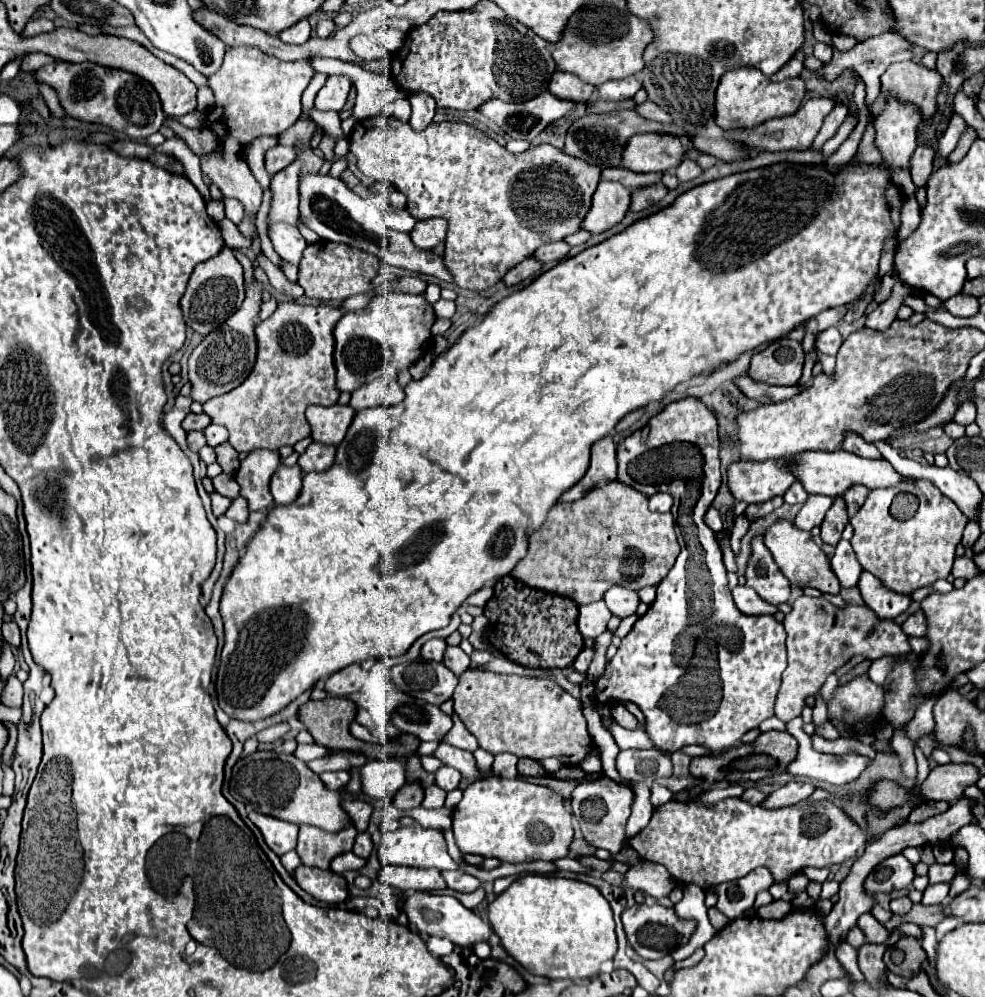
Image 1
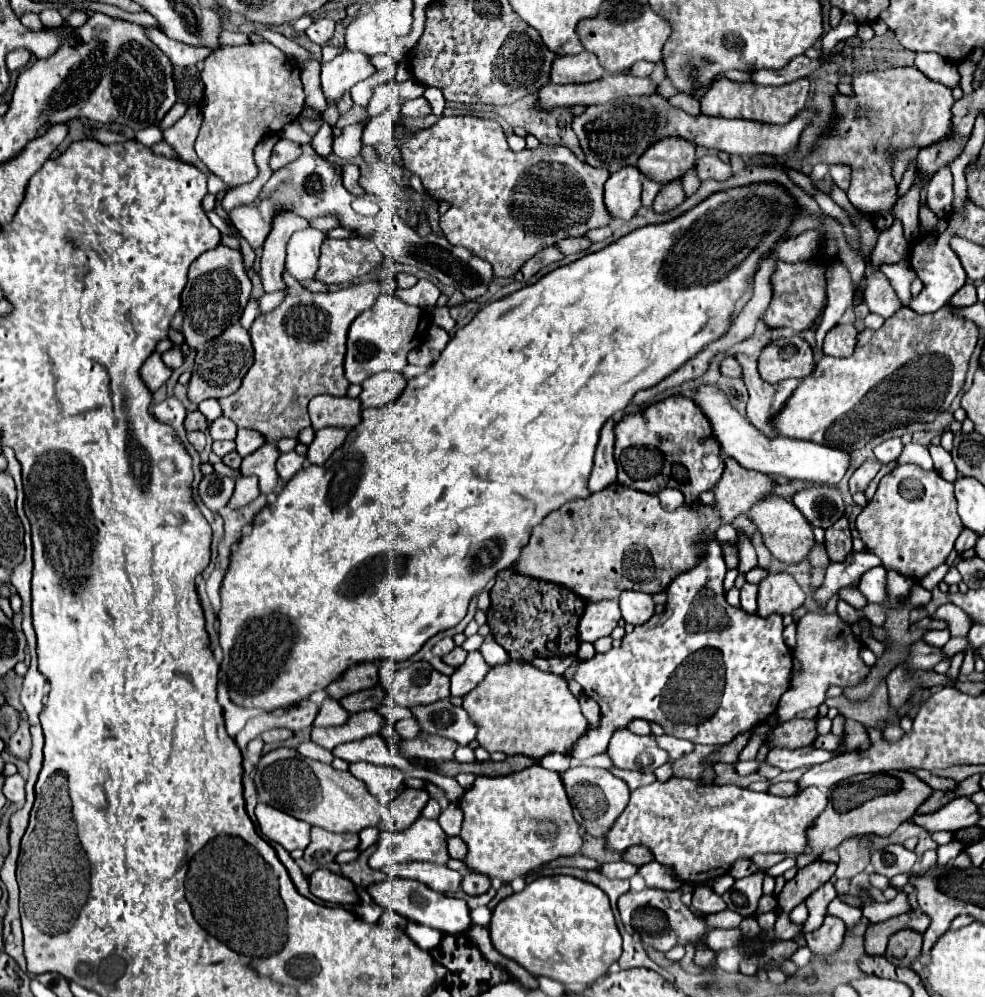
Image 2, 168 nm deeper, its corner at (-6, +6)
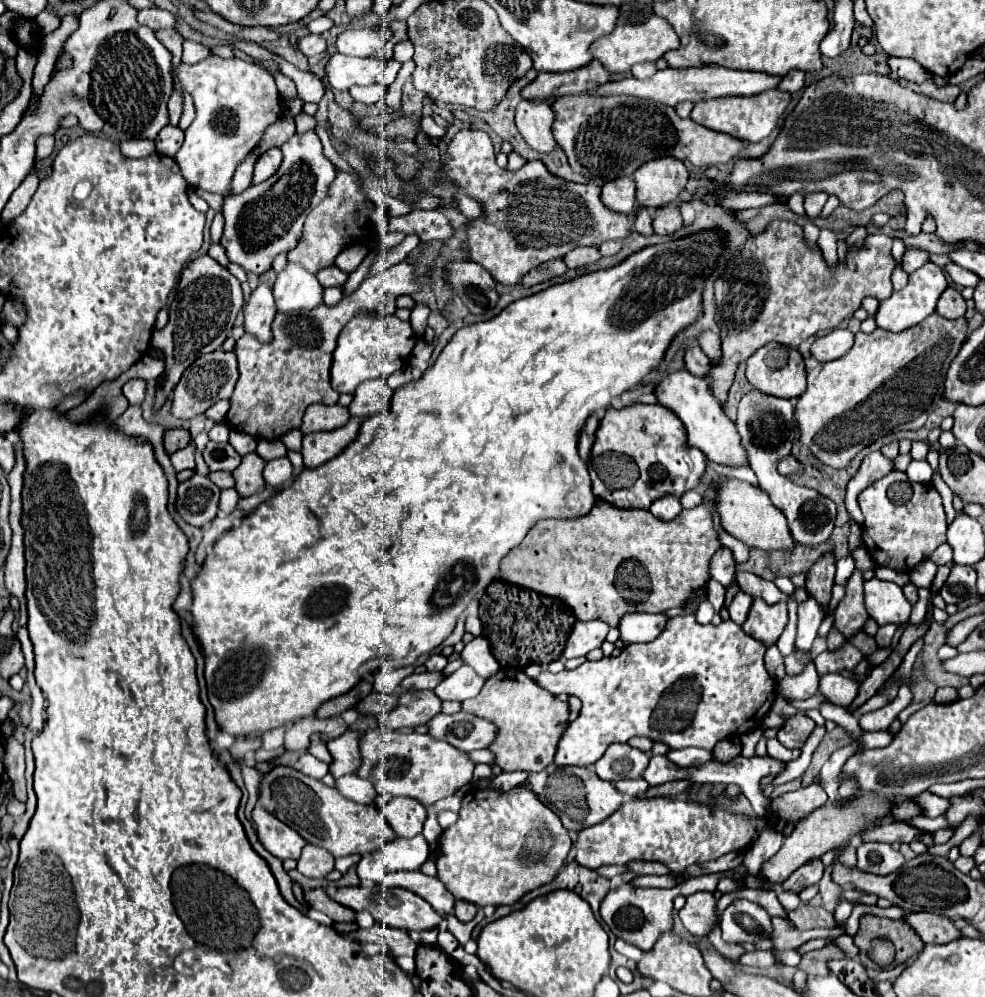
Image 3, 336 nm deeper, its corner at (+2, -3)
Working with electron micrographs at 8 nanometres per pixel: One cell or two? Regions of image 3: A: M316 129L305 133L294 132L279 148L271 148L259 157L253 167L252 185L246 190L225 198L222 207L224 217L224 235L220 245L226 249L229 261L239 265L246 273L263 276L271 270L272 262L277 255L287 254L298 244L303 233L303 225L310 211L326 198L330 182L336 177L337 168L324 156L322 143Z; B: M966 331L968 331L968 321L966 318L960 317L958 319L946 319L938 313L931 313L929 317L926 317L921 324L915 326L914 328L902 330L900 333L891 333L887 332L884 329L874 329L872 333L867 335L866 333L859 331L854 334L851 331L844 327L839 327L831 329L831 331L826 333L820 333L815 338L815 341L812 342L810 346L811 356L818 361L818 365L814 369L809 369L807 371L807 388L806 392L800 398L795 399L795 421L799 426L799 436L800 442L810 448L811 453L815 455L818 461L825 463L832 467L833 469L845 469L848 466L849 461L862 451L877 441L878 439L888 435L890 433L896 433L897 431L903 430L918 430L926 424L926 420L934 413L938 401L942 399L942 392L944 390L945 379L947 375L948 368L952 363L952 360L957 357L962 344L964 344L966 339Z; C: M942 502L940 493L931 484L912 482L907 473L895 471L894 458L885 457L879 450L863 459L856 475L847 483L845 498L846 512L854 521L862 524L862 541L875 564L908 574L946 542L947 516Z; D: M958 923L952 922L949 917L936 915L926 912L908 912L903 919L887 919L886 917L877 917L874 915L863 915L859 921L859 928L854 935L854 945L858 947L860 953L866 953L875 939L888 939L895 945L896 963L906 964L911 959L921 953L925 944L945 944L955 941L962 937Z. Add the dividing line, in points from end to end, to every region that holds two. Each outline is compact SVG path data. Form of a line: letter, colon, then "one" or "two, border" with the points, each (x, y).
A: two, border (279, 147), (282, 153), (282, 160), (278, 168), (265, 180), (258, 184), (252, 184)
B: two, border (855, 334), (853, 344), (843, 355), (832, 360), (818, 362)
C: two, border (895, 471), (891, 471), (872, 482), (857, 496), (856, 501), (862, 516), (861, 523)
D: two, border (902, 919), (915, 931), (925, 943)

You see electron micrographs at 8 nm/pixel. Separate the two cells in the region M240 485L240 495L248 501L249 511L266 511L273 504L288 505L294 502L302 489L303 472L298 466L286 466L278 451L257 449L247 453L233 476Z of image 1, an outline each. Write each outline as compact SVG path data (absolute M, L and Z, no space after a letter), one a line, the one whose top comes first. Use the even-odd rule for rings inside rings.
M266 449L252 450L241 461L240 467L233 477L240 485L239 494L248 501L249 511L266 511L269 506L274 504L270 490L270 481L280 463L283 463L283 459L280 458L278 451Z
M280 463L280 466L274 472L270 481L270 490L275 505L288 505L294 502L302 489L303 472L298 466L286 466Z

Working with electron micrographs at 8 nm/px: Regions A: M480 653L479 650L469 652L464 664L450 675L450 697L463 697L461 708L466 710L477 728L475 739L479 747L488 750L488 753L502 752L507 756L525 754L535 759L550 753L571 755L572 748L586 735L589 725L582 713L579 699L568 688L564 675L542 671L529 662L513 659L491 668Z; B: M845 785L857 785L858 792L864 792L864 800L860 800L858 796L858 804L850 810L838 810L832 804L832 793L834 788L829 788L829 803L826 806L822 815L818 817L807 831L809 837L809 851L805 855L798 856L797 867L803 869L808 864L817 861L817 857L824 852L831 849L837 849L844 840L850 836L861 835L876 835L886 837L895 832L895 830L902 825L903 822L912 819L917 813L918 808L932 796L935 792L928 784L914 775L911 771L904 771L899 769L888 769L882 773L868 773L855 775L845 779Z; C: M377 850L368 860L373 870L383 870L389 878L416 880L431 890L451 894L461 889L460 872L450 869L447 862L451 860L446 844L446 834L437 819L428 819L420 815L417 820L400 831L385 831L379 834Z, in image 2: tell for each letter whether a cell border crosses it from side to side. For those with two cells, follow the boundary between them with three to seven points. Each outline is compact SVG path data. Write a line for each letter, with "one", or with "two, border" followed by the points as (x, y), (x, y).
A: two, border (490, 667), (477, 683), (463, 697)
B: one
C: two, border (446, 865), (413, 860), (392, 862), (382, 869)

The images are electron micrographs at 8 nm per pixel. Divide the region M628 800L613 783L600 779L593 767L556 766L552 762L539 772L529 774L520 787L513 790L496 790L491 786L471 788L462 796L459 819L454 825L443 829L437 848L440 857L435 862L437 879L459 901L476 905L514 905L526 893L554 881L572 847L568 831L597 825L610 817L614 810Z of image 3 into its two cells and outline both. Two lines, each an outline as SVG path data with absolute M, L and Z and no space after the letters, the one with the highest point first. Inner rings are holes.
M554 762L539 772L529 774L520 787L533 791L543 805L557 813L566 830L576 832L604 821L628 800L613 783L600 779L593 767L556 766Z
M491 786L471 788L462 796L459 819L454 825L443 829L437 848L440 857L435 862L437 879L459 901L476 905L479 909L486 905L514 905L526 893L554 881L572 847L568 830L562 825L557 813L543 805L529 788L496 790Z

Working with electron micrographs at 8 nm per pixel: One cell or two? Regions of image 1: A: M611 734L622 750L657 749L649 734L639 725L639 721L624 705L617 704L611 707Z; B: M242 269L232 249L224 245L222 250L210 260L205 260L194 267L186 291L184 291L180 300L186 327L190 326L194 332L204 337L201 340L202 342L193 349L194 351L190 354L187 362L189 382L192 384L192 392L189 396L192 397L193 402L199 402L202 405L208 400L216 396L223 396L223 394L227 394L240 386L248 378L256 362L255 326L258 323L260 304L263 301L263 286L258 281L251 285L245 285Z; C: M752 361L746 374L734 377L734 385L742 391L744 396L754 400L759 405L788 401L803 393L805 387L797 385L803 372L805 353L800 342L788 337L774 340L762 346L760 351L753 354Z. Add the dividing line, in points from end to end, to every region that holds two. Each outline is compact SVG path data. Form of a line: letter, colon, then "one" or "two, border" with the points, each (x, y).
A: two, border (612, 721), (614, 720), (627, 729), (634, 729), (640, 726)
B: two, border (245, 285), (244, 299), (239, 308), (220, 326), (203, 336)
C: two, border (747, 372), (755, 381), (772, 385), (796, 385)

